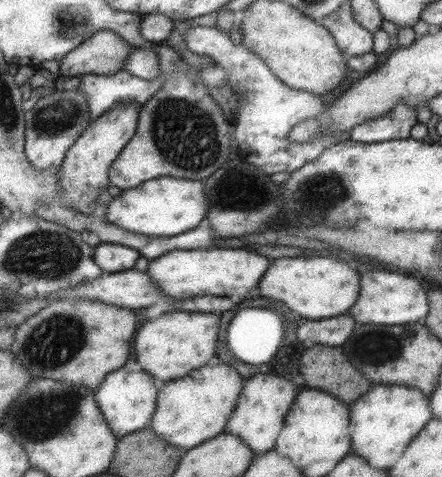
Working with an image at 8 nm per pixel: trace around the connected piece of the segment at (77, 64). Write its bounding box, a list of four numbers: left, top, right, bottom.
[60,31,135,81]

